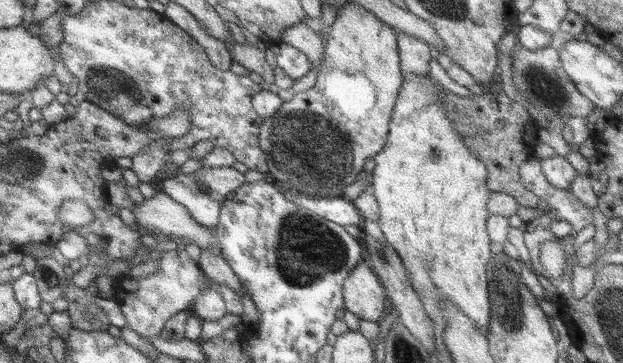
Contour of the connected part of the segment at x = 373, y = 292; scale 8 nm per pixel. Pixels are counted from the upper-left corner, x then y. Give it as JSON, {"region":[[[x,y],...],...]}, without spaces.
{"region":[[[362,259],[343,283],[343,308],[358,319],[376,322],[385,308],[385,297],[379,279]]]}

